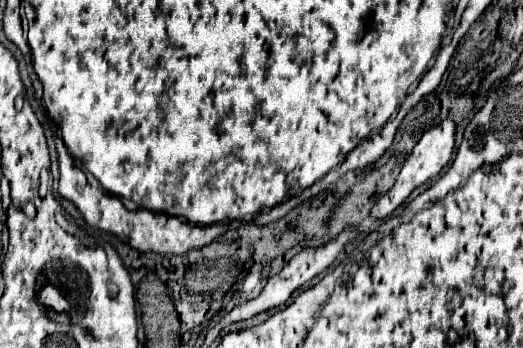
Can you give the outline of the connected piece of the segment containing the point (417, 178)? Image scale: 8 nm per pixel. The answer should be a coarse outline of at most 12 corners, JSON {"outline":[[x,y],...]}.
{"outline":[[442,120],[420,138],[396,184],[370,216],[386,218],[448,166],[456,124]]}

